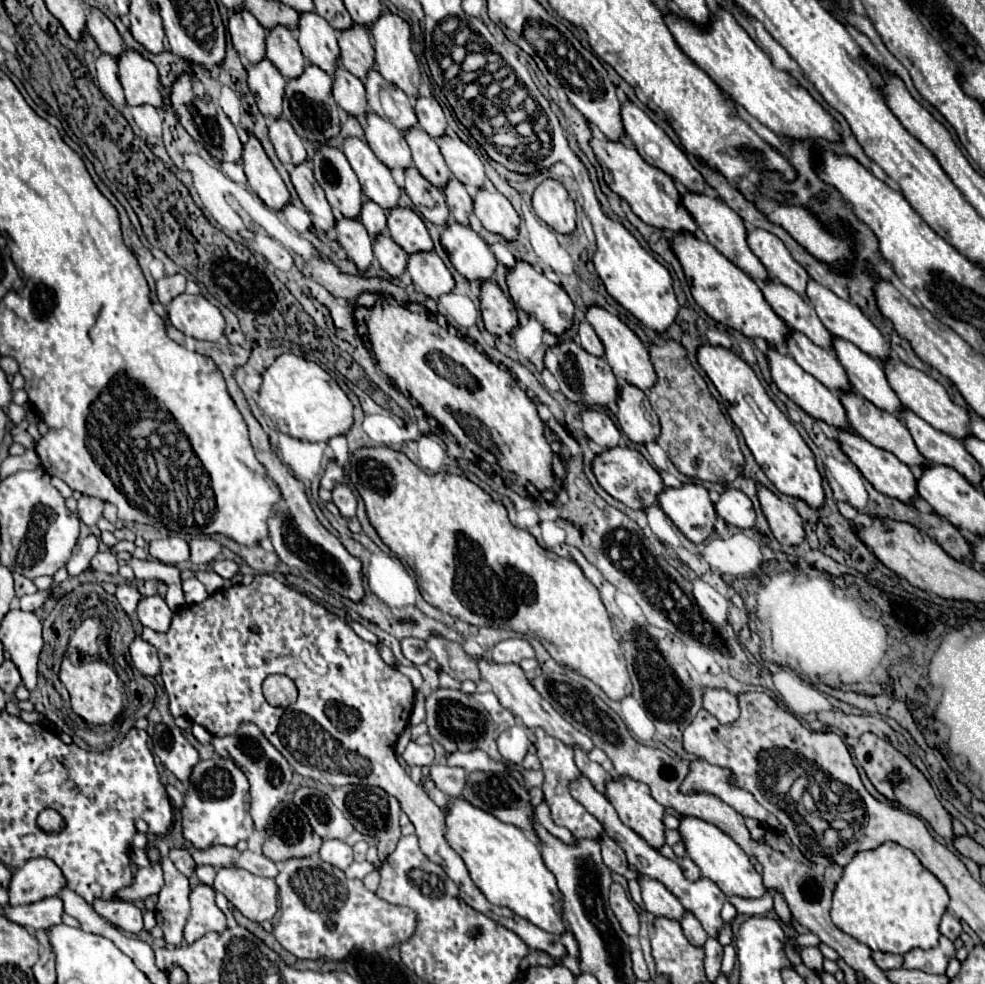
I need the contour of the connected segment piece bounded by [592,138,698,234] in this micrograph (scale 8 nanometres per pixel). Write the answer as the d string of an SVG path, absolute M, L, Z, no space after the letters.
M592 140L592 148L598 156L598 162L604 168L604 180L610 186L612 192L616 192L620 198L624 198L632 212L646 224L658 228L658 230L674 230L676 234L688 232L696 234L698 224L694 222L692 214L682 204L682 196L674 184L674 180L664 174L662 170L646 164L640 154L634 148L628 148L626 144L614 144L608 140Z

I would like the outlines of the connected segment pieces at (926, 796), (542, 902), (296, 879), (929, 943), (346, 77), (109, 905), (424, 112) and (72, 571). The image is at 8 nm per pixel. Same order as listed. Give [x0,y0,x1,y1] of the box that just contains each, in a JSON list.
[[854,732,954,840],[444,798,566,932],[272,856,418,962],[832,842,948,954],[332,66,368,118],[92,900,144,934],[414,96,446,138],[66,534,100,576]]

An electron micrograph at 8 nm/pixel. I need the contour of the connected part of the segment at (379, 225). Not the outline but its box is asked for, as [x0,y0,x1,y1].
[360,200,386,238]

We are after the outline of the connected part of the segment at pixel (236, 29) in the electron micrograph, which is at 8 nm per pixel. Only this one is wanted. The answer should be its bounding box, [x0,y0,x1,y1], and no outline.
[228,8,266,62]

